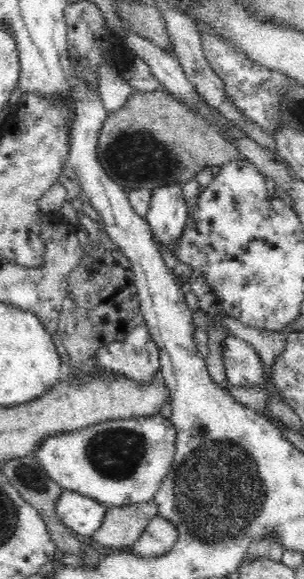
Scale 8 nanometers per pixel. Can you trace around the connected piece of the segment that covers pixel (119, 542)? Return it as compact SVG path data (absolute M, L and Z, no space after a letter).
M155 500L139 505L109 507L101 528L92 534L93 540L105 548L127 550L139 540L149 522L158 514Z

